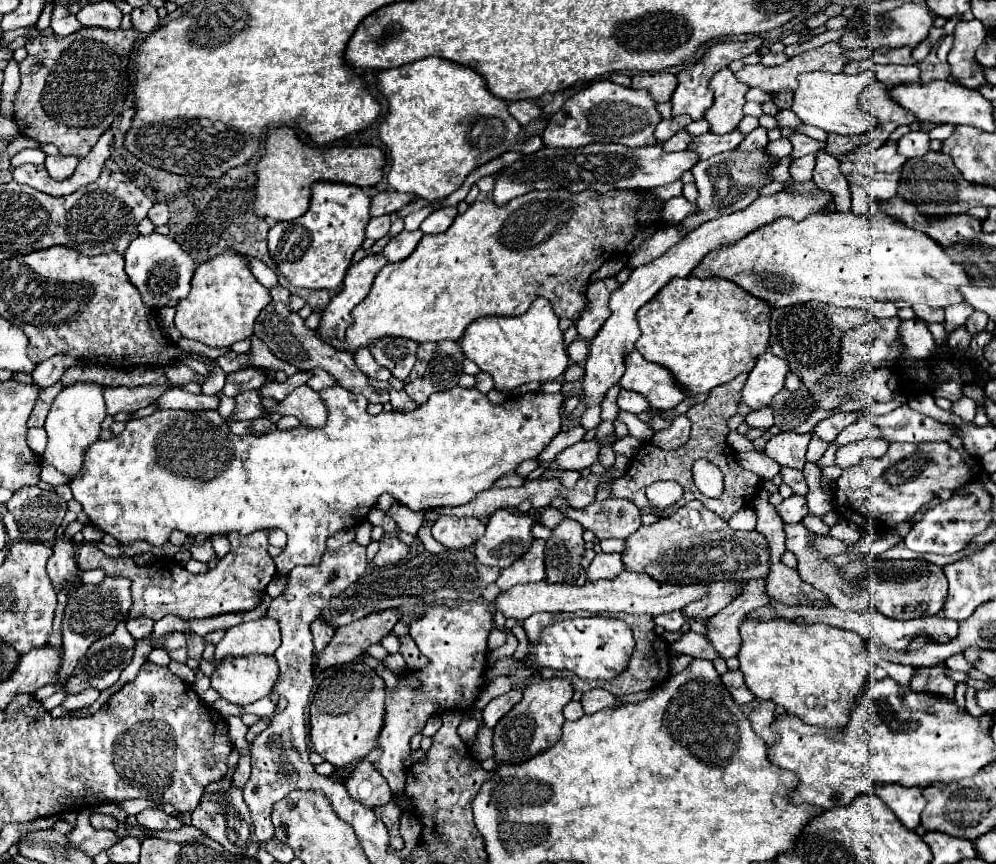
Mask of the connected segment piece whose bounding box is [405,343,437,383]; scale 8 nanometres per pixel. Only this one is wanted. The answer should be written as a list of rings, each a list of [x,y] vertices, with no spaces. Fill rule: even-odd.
[[[421,343],[419,345],[419,349],[417,349],[417,363],[415,363],[413,371],[411,371],[411,377],[405,383],[409,383],[409,381],[413,381],[413,379],[417,379],[417,377],[423,375],[423,371],[427,369],[429,361],[435,355],[435,351],[437,351],[437,343]]]

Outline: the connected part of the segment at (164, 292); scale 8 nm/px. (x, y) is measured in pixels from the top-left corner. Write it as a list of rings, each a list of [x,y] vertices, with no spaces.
[[[153,231],[149,235],[139,235],[135,241],[129,243],[125,251],[125,273],[139,289],[143,301],[153,309],[161,309],[169,301],[187,297],[189,283],[195,273],[195,261],[175,239]]]

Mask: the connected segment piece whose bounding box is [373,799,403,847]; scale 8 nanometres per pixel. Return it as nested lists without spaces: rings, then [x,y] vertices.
[[[389,801],[377,809],[373,809],[375,815],[379,819],[383,819],[383,823],[389,829],[389,837],[391,837],[391,845],[393,847],[403,847],[403,837],[399,835],[399,819],[401,819],[401,809],[397,805],[397,801]]]

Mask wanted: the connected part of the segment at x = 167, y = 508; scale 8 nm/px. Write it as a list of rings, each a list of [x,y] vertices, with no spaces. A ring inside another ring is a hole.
[[[335,385],[335,387],[329,387],[329,389],[321,391],[319,395],[323,397],[323,401],[329,407],[329,419],[327,419],[325,427],[321,427],[321,429],[295,427],[291,431],[275,429],[273,433],[267,433],[267,435],[233,435],[229,425],[225,423],[225,419],[219,415],[219,411],[155,411],[149,417],[131,419],[131,421],[127,421],[125,431],[121,435],[117,435],[111,441],[97,441],[91,449],[87,449],[87,463],[83,463],[85,465],[83,473],[79,473],[79,477],[75,477],[75,481],[69,483],[69,487],[73,491],[73,499],[77,499],[81,503],[81,507],[87,513],[89,521],[97,529],[101,529],[103,533],[115,537],[121,545],[133,545],[137,541],[147,541],[147,543],[151,543],[155,547],[161,547],[161,545],[165,545],[169,541],[169,535],[175,529],[179,529],[179,531],[183,531],[187,535],[205,533],[209,537],[211,535],[227,535],[231,531],[253,533],[257,529],[283,529],[287,533],[287,537],[289,537],[289,567],[277,567],[277,573],[287,575],[297,565],[319,565],[321,557],[325,553],[325,539],[329,535],[335,535],[337,531],[353,529],[353,527],[361,525],[367,519],[367,513],[371,511],[371,507],[377,503],[379,495],[391,493],[395,501],[409,507],[411,511],[429,511],[429,509],[435,509],[435,507],[463,505],[463,503],[471,501],[479,491],[493,487],[493,483],[501,475],[505,475],[509,471],[515,471],[515,467],[521,461],[535,459],[543,451],[543,447],[555,437],[555,433],[561,431],[561,409],[563,409],[563,395],[561,393],[547,395],[547,393],[535,391],[535,393],[525,393],[525,395],[511,397],[503,405],[493,405],[493,403],[489,403],[487,395],[483,395],[475,387],[465,389],[465,387],[457,385],[453,389],[433,393],[429,397],[429,401],[423,403],[421,407],[417,407],[415,411],[409,411],[409,413],[399,413],[399,411],[385,413],[383,411],[383,413],[379,413],[375,417],[367,413],[367,399],[361,393],[353,393],[353,391],[347,391],[347,389],[339,387],[339,385]]]

